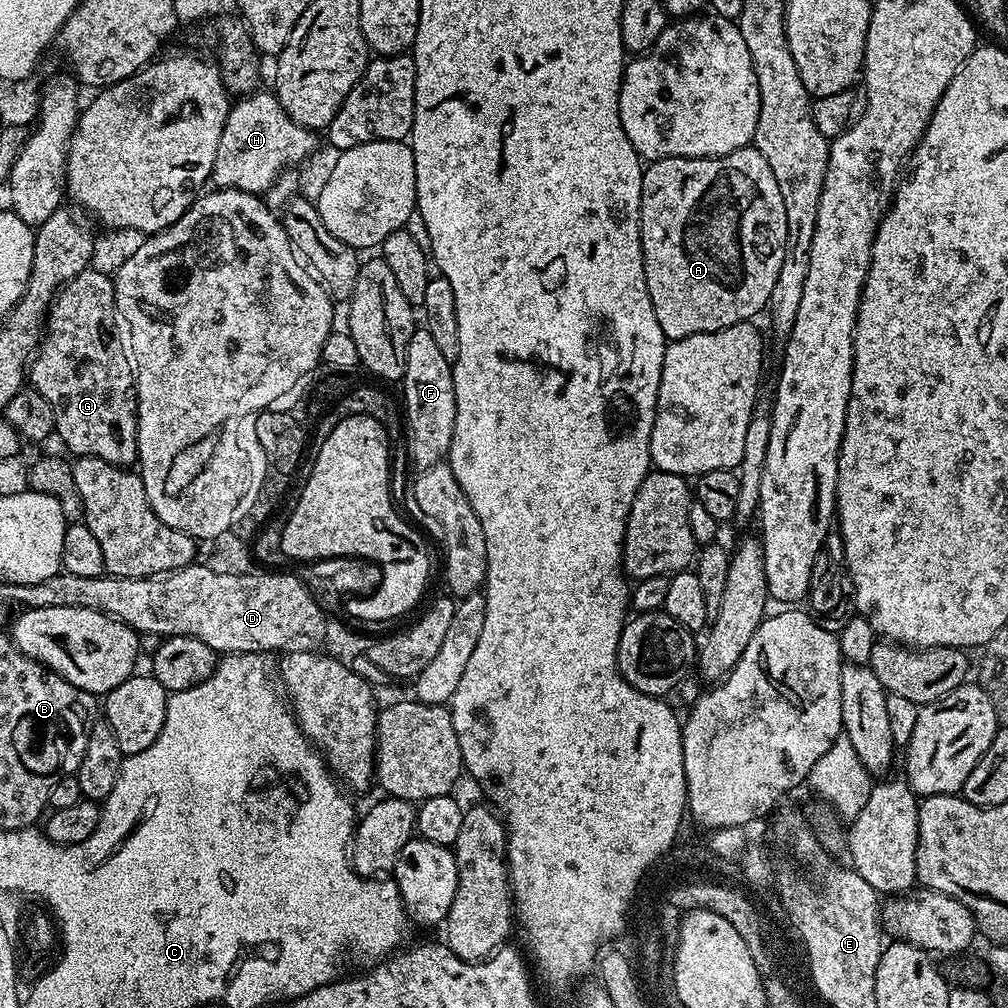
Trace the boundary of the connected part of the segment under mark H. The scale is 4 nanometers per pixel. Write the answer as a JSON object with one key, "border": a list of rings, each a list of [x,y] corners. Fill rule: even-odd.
{"border":[[[257,90],[237,99],[229,107],[228,117],[222,130],[222,138],[218,142],[218,154],[214,158],[211,183],[216,188],[237,188],[242,192],[264,194],[272,187],[282,172],[293,166],[300,166],[300,163],[315,150],[316,136],[317,133],[313,129],[298,126],[285,114],[275,94],[271,91]]]}

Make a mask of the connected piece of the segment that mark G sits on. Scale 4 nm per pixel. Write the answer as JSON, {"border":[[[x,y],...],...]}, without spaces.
{"border":[[[89,270],[78,274],[70,283],[64,285],[56,293],[56,299],[52,301],[52,307],[48,309],[42,339],[30,361],[26,376],[31,387],[35,388],[38,394],[42,394],[46,402],[50,402],[53,412],[56,414],[55,435],[60,435],[60,440],[73,452],[73,457],[93,456],[107,464],[118,464],[121,466],[132,466],[137,463],[136,454],[136,374],[132,363],[132,350],[128,346],[128,338],[124,326],[124,320],[118,314],[118,306],[114,298],[113,277],[104,272]]]}

